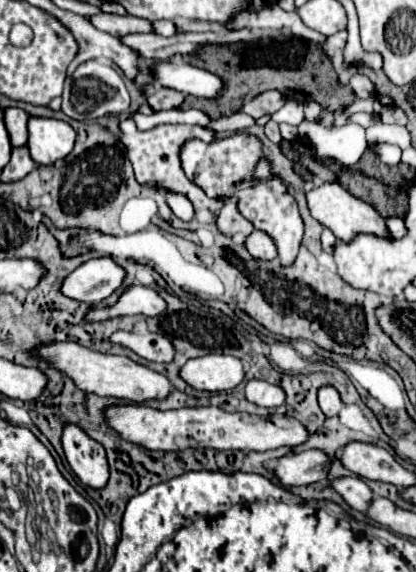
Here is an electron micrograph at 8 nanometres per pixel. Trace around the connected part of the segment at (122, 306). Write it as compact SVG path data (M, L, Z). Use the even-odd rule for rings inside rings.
M131 285L125 287L119 299L109 307L91 307L85 313L85 321L97 323L107 321L123 315L147 315L147 317L159 317L165 313L165 301L159 297L159 293L151 287L143 285Z

